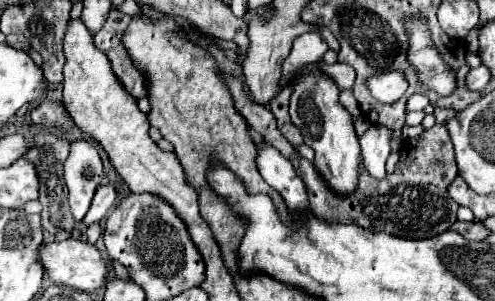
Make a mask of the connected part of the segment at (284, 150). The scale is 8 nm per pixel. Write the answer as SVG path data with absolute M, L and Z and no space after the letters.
M222 72L222 80L226 82L234 106L238 114L244 116L248 126L256 130L262 140L270 146L274 146L284 158L288 158L298 172L298 176L304 180L310 196L310 208L312 212L322 218L324 222L334 222L334 224L356 224L364 230L370 232L386 232L390 236L398 238L410 238L410 240L422 240L430 236L438 236L456 222L456 210L458 204L448 196L448 184L456 178L458 170L454 166L454 148L448 130L442 124L434 124L430 130L424 130L418 140L406 140L400 148L400 160L396 164L394 174L388 174L384 180L374 180L372 176L366 174L366 170L360 170L360 184L358 190L350 196L334 196L330 188L326 188L326 182L320 178L318 170L314 168L312 162L302 158L290 142L282 136L274 122L274 114L266 106L254 104L248 94L244 84L232 76Z

